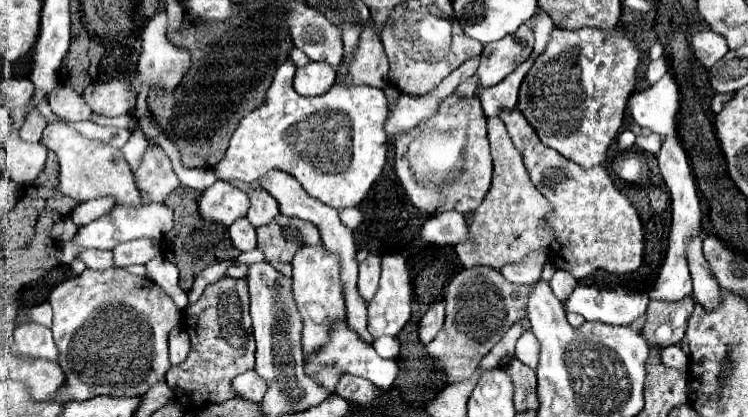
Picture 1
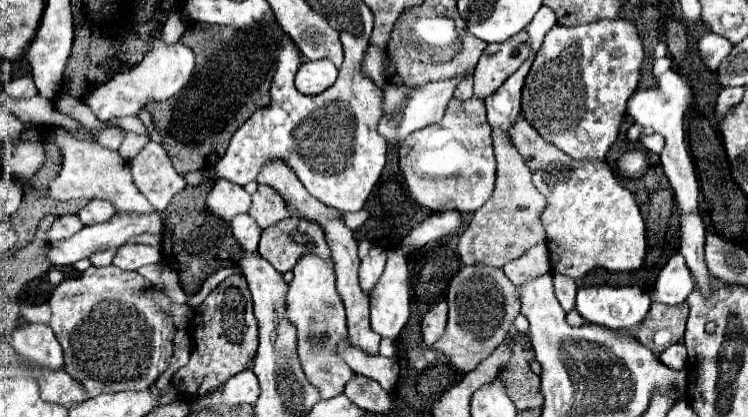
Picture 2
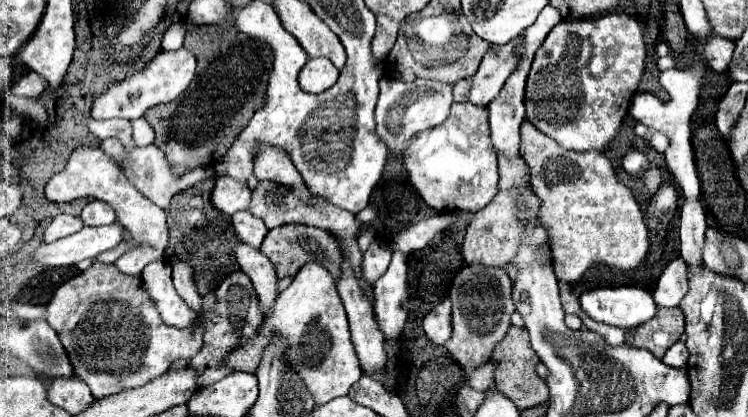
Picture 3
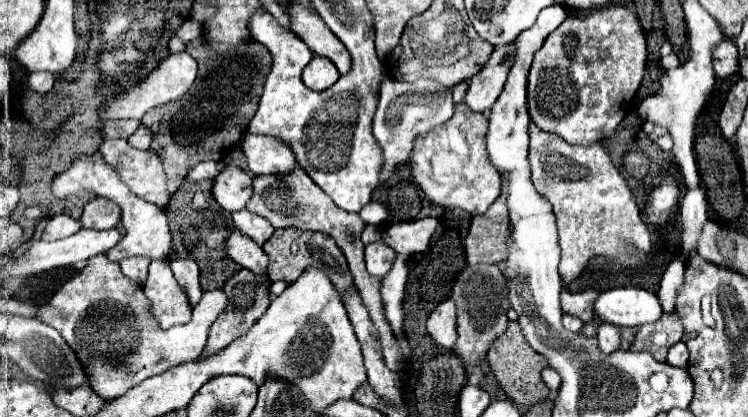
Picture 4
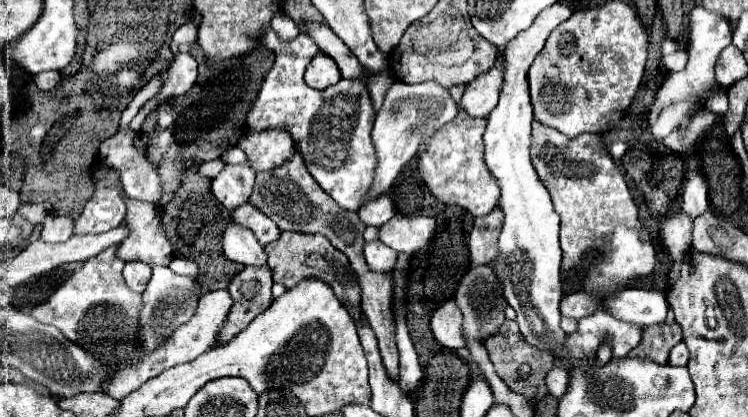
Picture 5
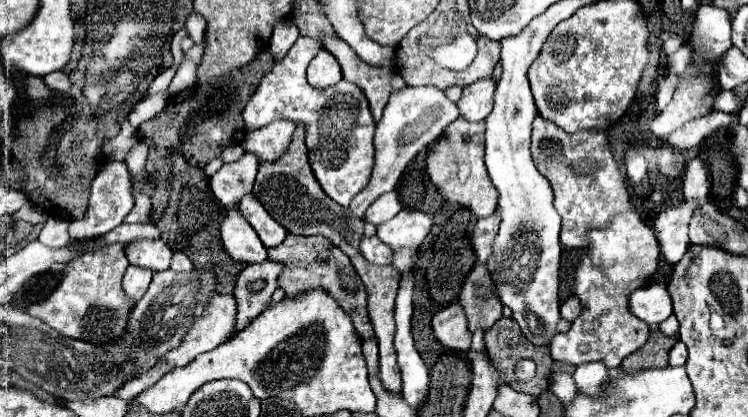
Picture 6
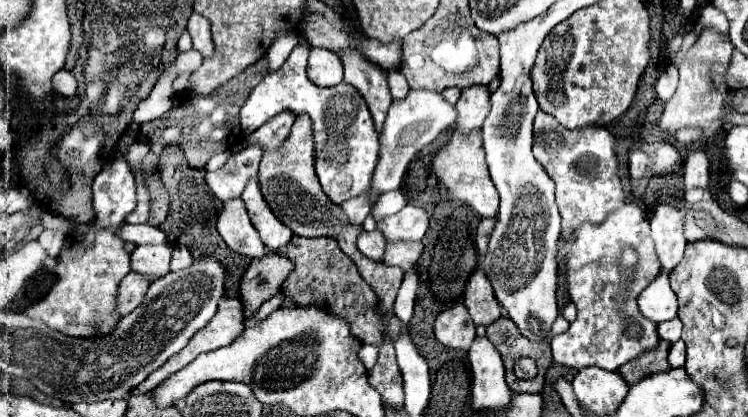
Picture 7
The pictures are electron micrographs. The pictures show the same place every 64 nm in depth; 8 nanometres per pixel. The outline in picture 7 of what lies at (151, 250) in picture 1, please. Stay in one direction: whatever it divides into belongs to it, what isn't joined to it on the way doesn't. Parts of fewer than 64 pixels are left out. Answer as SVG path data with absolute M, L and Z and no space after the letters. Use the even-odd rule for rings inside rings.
M130 272L122 278L120 286L118 286L118 300L116 300L116 312L120 316L130 314L136 306L142 304L146 290L148 290L150 282L144 276L136 276L136 272Z

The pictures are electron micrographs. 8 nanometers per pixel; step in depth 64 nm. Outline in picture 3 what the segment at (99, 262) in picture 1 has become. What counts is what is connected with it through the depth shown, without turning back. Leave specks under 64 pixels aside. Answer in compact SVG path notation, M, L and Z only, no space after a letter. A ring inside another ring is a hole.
M88 146L76 148L72 152L66 168L60 174L54 174L50 178L50 182L46 186L46 196L52 202L72 202L78 198L96 198L96 200L104 200L114 206L114 210L118 214L118 222L124 224L124 228L130 232L132 240L130 242L124 240L116 248L96 256L96 260L100 260L104 264L116 262L124 252L130 252L132 248L138 248L138 246L150 246L156 250L166 250L166 246L168 246L166 212L162 208L158 208L156 204L148 202L130 184L130 180L124 176L124 172L120 172L120 166L116 162L112 162L110 158L100 158L100 148L88 148Z

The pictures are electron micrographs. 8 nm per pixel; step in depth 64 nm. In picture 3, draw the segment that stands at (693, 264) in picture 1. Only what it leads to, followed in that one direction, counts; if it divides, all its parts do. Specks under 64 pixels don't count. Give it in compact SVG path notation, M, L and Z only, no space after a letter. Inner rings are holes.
M700 198L688 200L680 210L680 256L688 266L702 264L706 212Z

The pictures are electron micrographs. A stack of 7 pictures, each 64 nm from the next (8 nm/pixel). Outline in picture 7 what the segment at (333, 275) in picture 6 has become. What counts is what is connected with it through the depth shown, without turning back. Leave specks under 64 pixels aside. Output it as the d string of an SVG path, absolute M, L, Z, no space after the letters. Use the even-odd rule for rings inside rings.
M294 236L292 242L278 250L278 254L288 256L296 268L284 280L282 290L290 298L294 298L300 306L322 306L334 316L340 316L348 322L350 332L364 344L382 346L386 338L392 342L404 332L404 326L396 316L378 314L378 296L374 290L364 282L356 264L338 248L334 238L300 238Z

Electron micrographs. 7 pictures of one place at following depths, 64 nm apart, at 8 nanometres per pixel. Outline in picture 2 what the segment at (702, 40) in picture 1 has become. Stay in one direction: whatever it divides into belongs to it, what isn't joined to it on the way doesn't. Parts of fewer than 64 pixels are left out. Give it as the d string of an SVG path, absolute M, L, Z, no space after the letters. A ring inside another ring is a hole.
M708 32L706 36L700 38L698 50L700 50L700 56L702 56L704 64L710 70L716 70L720 66L720 62L730 54L732 44L730 44L728 38L722 38L722 36L714 34L714 32Z

